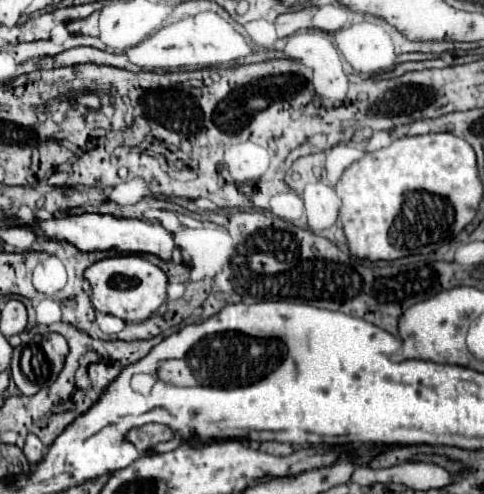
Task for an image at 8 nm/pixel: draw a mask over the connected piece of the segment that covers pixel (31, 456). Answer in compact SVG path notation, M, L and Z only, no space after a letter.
M30 434L28 438L26 438L26 444L24 444L24 456L28 458L28 462L34 466L34 464L38 464L40 460L42 460L42 456L44 456L44 444L34 436L34 434Z

